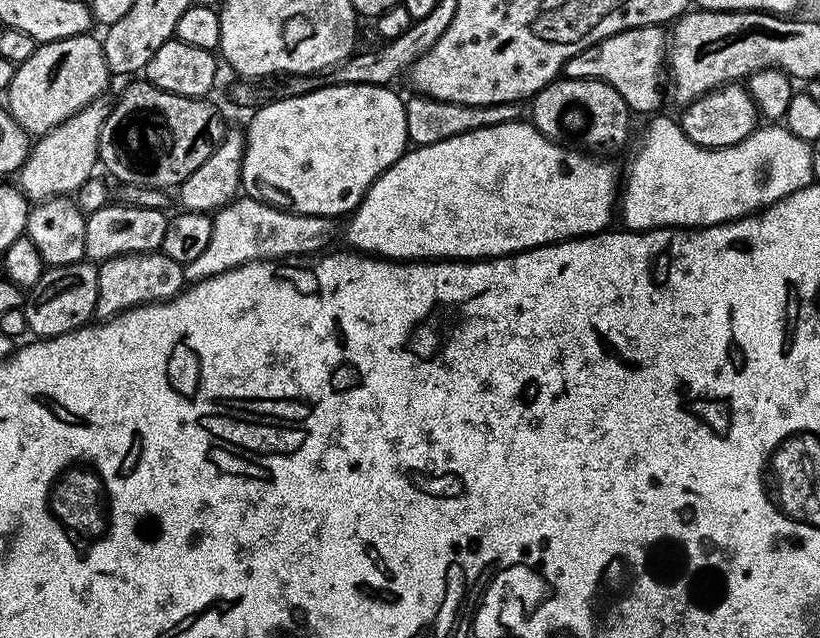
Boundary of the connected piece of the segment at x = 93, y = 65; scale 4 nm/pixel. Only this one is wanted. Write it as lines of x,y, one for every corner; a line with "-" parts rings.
64,36
61,40
48,40
37,43
34,54
26,62
15,65
12,81
8,84
7,111
11,112
16,123
29,134
49,132
54,125
69,120
71,116
83,113
87,104
92,104
108,88
110,73
104,45
92,36

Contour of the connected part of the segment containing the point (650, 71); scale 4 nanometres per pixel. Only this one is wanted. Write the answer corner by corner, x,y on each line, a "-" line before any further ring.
660,26
631,28
605,40
599,40
594,46
574,54
574,58
566,62
563,75
604,80
616,90
626,94
628,105
633,113
655,113
659,109
656,107
659,106
660,99
666,96
665,29

